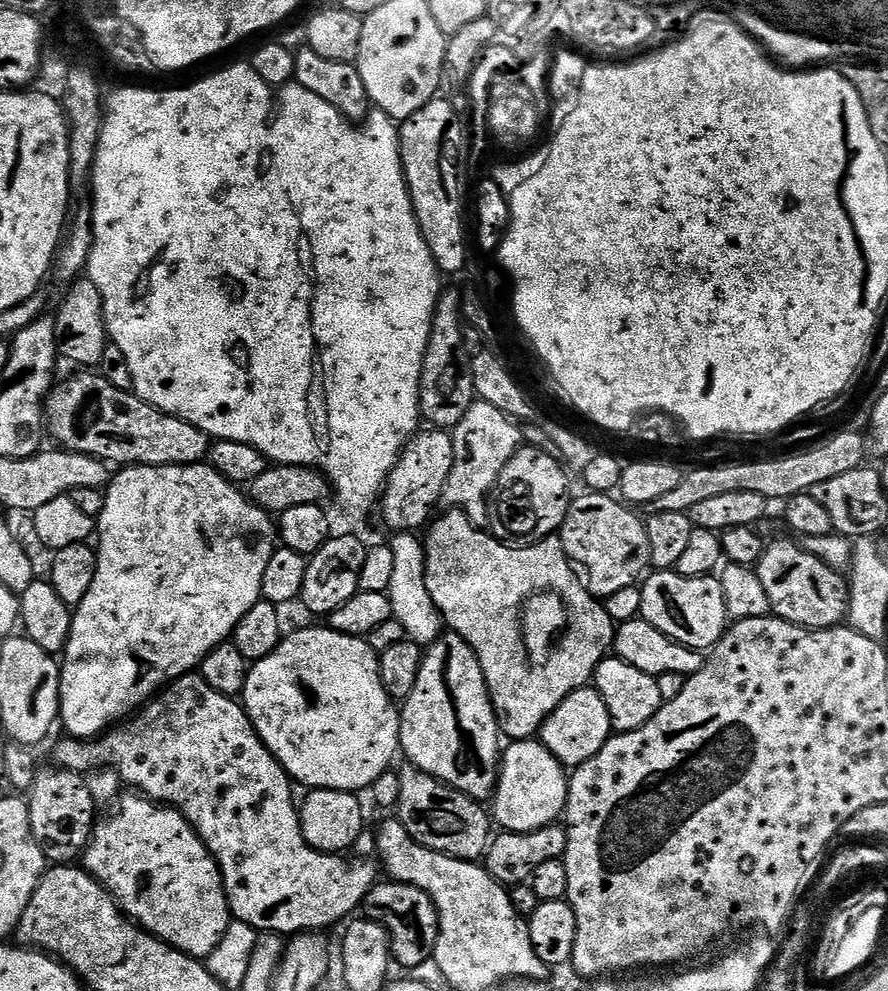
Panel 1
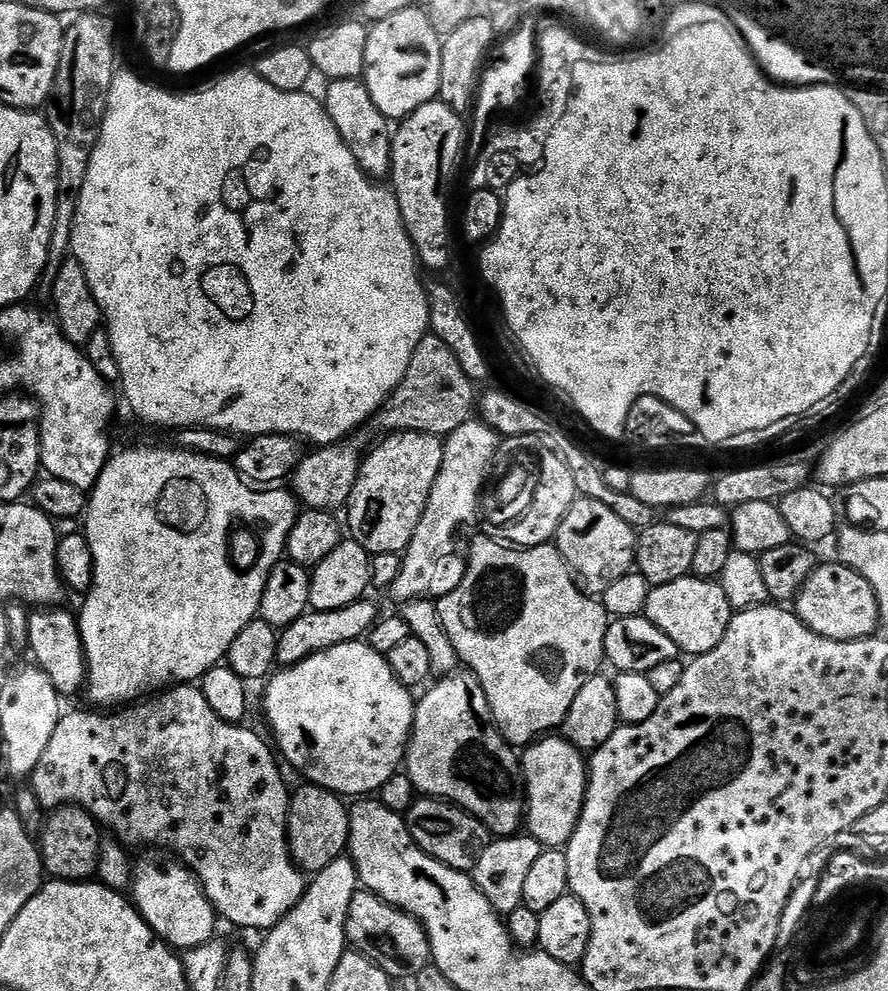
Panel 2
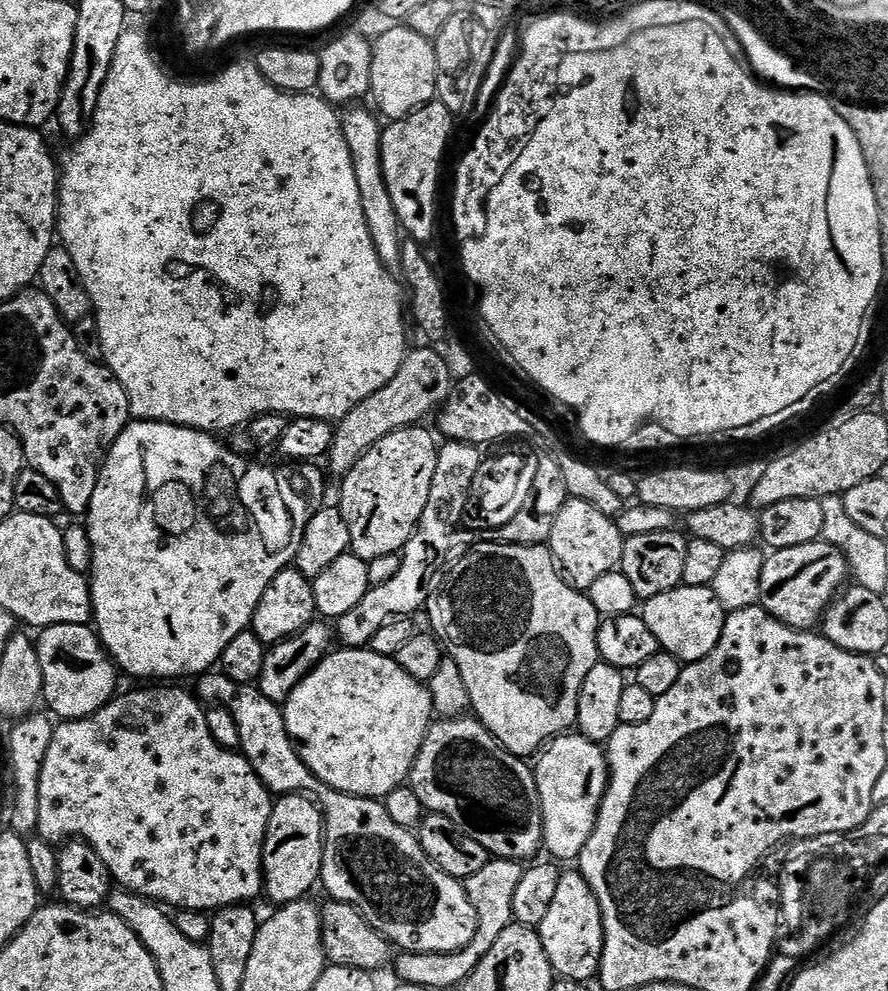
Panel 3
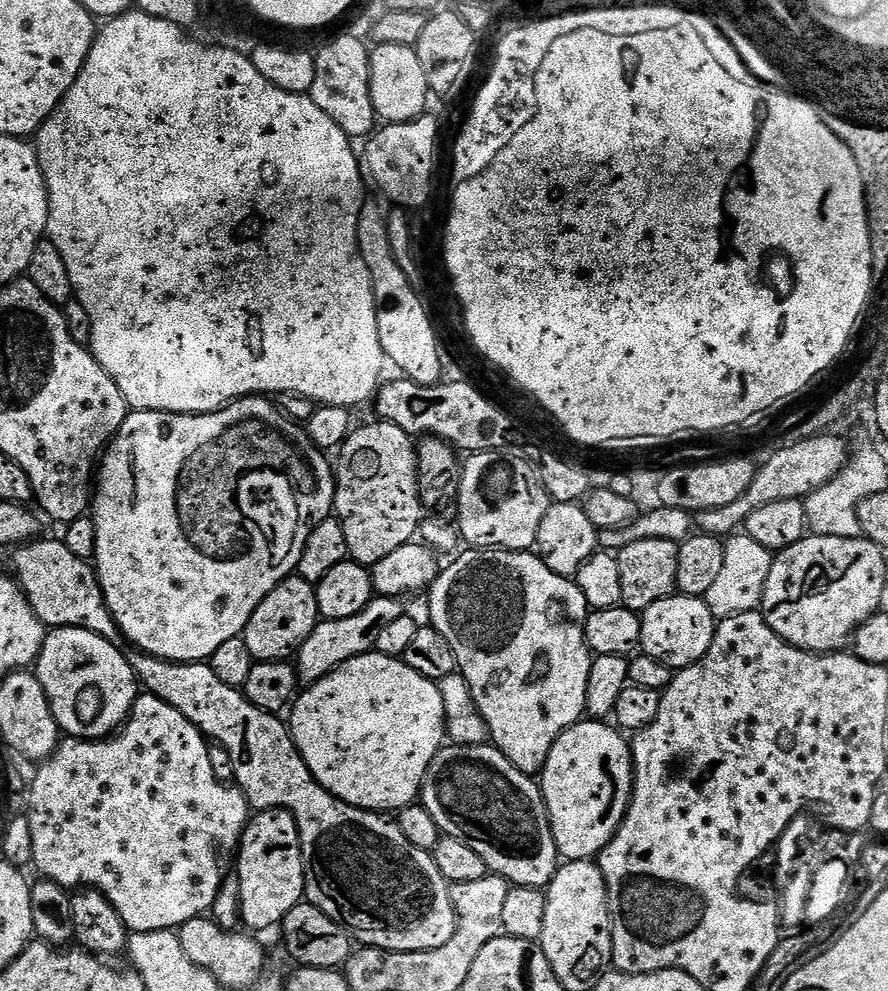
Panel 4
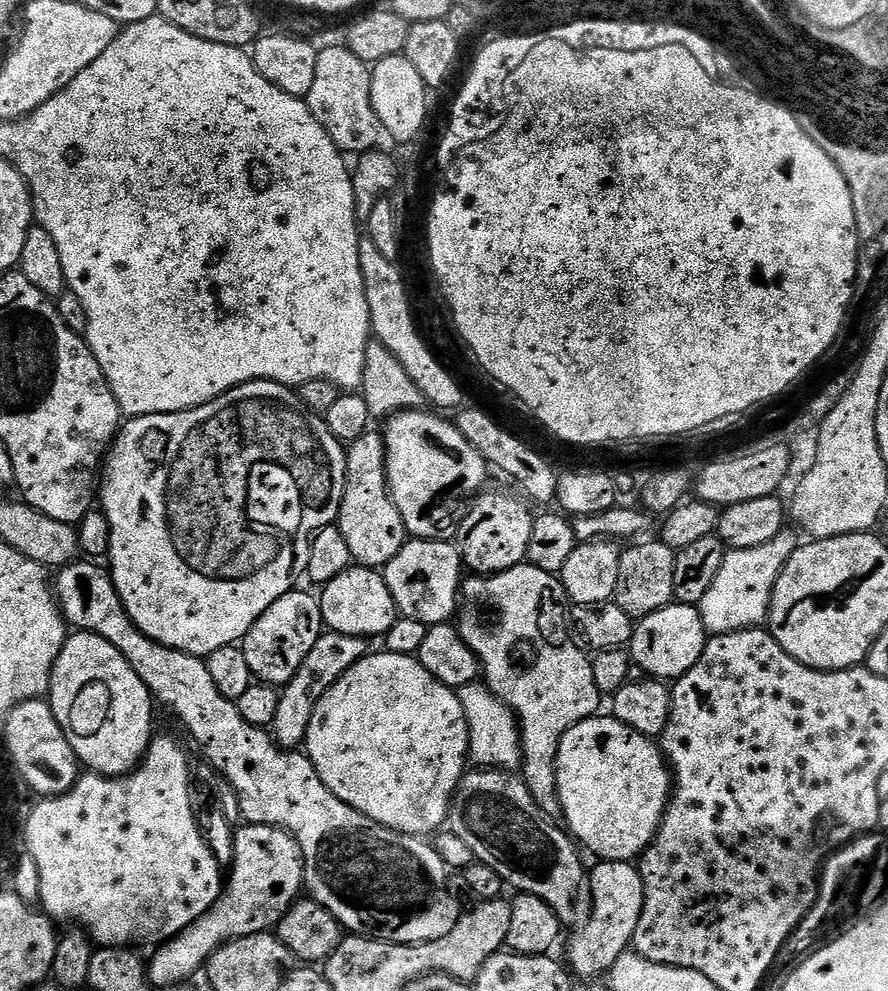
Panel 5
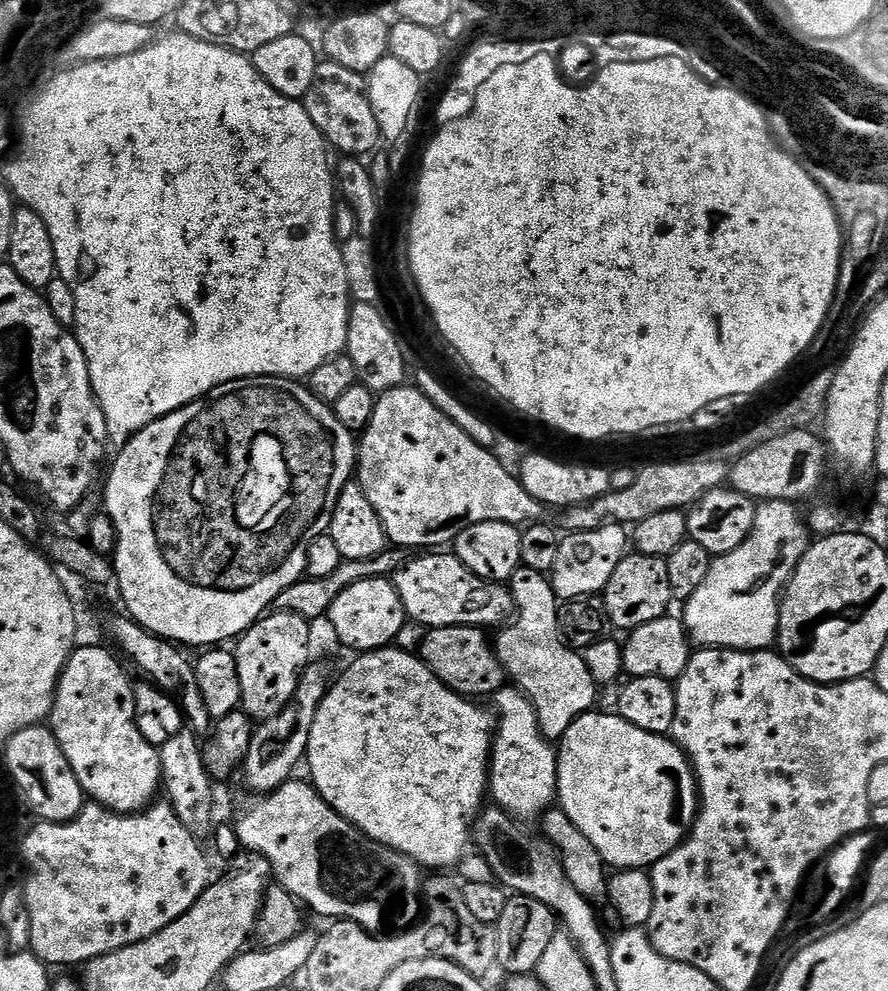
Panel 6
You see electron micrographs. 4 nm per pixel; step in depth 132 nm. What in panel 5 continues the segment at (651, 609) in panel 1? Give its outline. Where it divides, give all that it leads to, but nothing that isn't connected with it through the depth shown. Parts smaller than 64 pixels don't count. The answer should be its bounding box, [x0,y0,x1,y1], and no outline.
[630,602,709,682]

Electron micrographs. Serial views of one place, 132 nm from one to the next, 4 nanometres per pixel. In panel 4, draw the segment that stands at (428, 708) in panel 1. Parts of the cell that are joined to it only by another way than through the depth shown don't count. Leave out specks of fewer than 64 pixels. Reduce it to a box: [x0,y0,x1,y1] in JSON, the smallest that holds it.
[422,743,562,889]

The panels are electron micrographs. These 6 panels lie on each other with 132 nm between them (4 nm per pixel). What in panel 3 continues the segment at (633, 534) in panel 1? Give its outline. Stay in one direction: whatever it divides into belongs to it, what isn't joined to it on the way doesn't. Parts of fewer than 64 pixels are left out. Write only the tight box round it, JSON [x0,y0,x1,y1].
[546,499,625,590]

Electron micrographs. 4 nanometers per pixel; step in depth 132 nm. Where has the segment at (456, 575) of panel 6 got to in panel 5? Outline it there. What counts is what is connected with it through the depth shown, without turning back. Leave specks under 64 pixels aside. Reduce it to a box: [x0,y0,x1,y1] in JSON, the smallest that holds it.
[382,539,462,626]

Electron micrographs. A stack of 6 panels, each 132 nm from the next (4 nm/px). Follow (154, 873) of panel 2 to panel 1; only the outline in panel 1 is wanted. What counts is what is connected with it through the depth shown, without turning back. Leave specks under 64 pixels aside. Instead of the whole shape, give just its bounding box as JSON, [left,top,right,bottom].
[82,794,233,958]

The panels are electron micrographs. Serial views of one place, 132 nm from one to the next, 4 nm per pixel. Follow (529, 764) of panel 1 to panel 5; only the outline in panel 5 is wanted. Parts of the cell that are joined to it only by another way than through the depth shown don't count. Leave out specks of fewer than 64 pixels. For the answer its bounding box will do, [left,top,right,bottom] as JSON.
[556,714,674,861]

